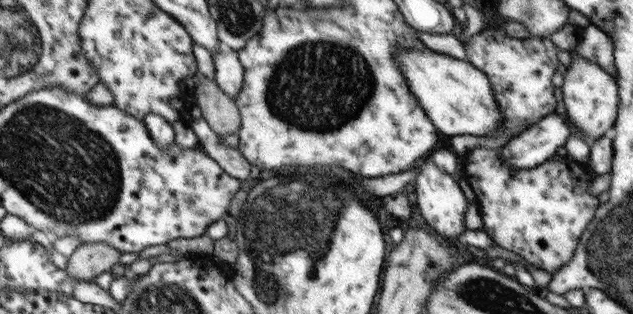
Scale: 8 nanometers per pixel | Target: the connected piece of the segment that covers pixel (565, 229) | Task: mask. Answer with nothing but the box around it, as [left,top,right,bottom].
[463,147,601,274]

